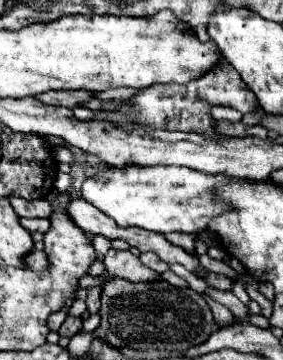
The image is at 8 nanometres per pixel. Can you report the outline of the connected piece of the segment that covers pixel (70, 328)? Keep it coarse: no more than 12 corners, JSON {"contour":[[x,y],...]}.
{"contour":[[66,318],[60,336],[72,338],[82,330],[82,318]]}

